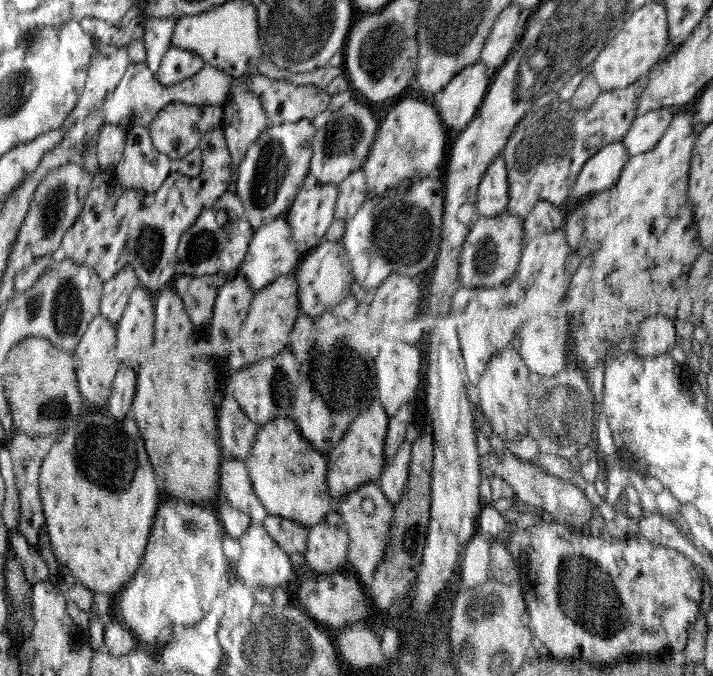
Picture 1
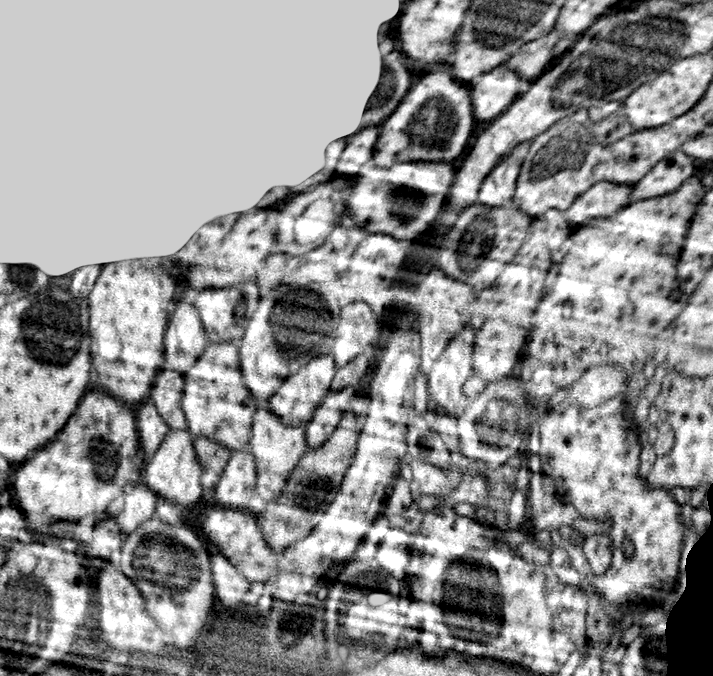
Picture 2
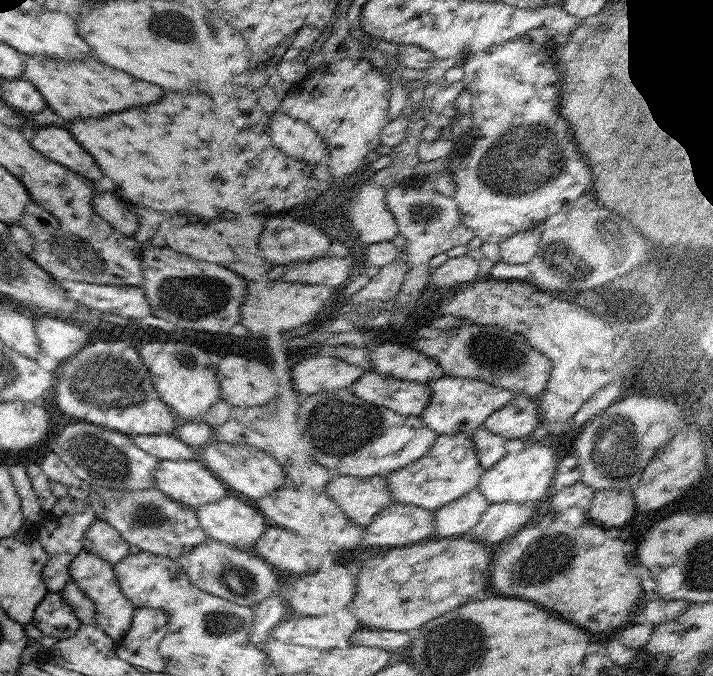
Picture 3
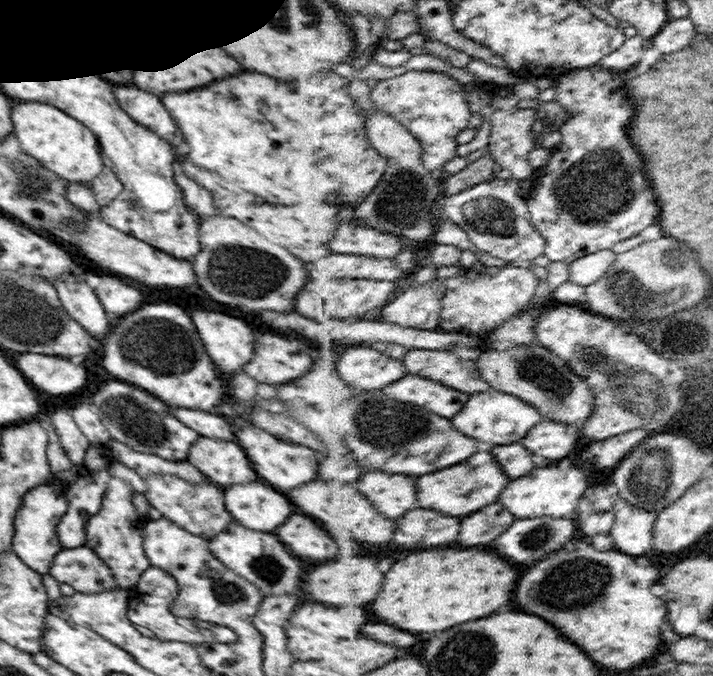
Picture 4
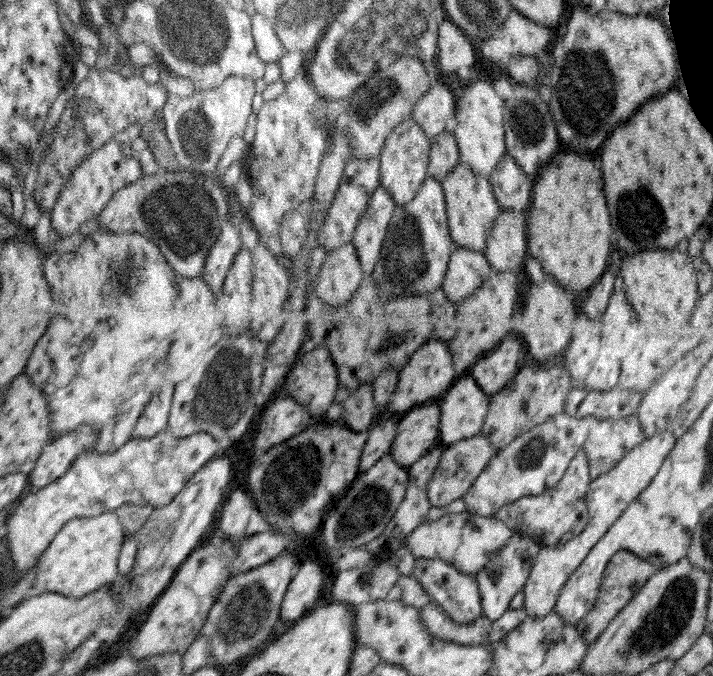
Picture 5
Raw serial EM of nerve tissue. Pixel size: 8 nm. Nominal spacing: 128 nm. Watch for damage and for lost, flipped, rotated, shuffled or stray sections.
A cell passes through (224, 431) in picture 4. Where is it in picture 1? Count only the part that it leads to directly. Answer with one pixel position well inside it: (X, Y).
(352, 193)

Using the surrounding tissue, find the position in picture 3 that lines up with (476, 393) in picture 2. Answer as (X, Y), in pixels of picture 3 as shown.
(333, 234)

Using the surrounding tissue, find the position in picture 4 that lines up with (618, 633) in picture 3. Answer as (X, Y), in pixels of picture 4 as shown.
(626, 662)

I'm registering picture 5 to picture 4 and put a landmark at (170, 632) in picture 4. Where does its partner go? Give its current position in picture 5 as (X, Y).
(572, 508)

